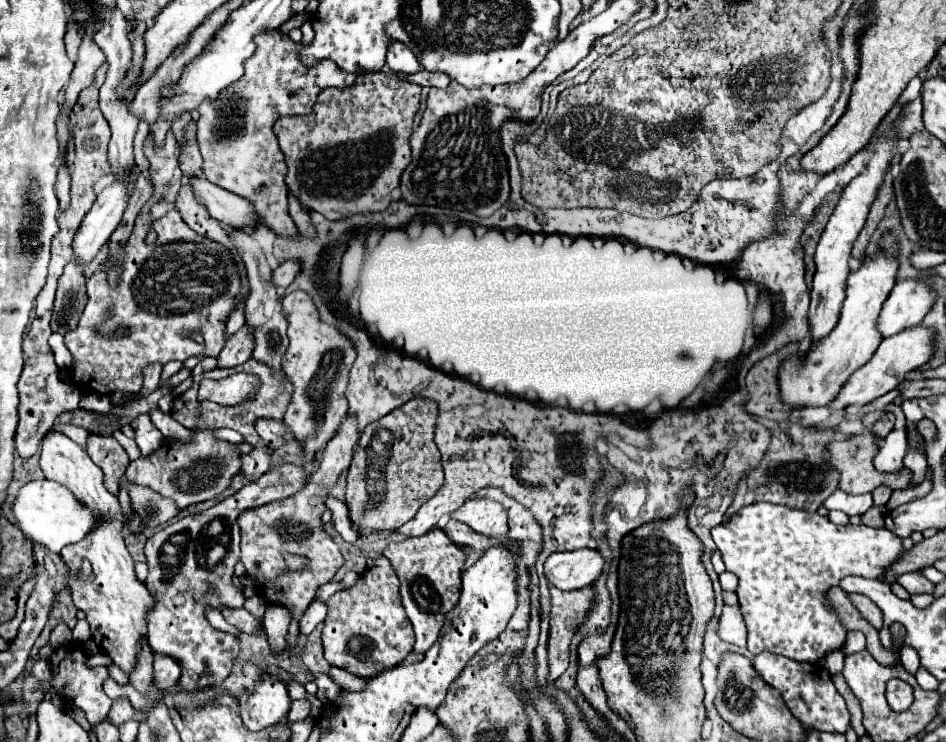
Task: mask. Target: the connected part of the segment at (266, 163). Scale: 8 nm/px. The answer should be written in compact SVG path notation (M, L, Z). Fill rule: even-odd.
M307 21L301 26L302 40L301 44L295 44L289 40L289 36L283 36L279 30L271 30L267 34L259 34L255 36L255 44L257 50L255 54L245 62L245 74L233 84L229 86L219 100L215 102L205 102L199 108L199 122L197 122L197 142L199 142L199 152L205 160L203 172L205 178L209 182L213 182L215 186L227 188L229 192L247 198L249 202L253 202L257 214L261 216L261 220L265 222L265 226L269 226L275 234L289 238L289 240L297 240L299 232L287 212L287 186L285 186L285 156L279 148L277 136L273 134L273 124L281 118L281 116L299 116L305 114L303 108L307 108L307 114L313 110L313 104L317 100L317 94L329 86L333 88L347 88L355 84L355 74L347 74L343 70L339 70L335 66L335 62L331 60L323 60L319 62L315 68L307 68L305 64L301 64L301 60L297 58L299 50L311 42L313 38L313 28L311 22Z

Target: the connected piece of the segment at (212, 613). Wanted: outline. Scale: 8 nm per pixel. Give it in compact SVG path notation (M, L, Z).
M209 610L209 612L207 612L207 620L209 620L209 624L211 624L215 630L227 632L227 634L231 634L231 636L235 636L235 638L241 634L235 626L231 626L231 624L227 624L227 622L225 622L225 618L221 616L221 612L219 612L219 610Z

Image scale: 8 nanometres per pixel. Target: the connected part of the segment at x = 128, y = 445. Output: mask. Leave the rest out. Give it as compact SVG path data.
M115 430L115 432L113 432L113 438L115 438L123 448L125 448L125 452L127 452L127 456L129 456L131 460L137 460L137 458L141 456L137 442L135 442L133 438L127 438L121 430Z

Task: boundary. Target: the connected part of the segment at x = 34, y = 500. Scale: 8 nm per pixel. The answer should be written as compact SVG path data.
M35 480L25 484L19 490L19 496L13 506L19 528L27 538L39 542L55 554L60 554L63 542L79 542L97 526L97 516L91 508L71 496L71 490L51 480Z

